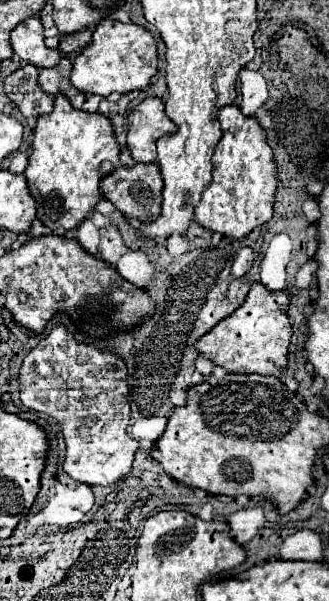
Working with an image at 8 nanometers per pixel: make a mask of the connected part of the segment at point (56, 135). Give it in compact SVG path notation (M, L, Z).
M57 95L53 113L39 117L31 149L33 149L33 153L29 157L29 167L25 171L27 185L29 185L31 195L39 203L37 219L43 225L47 225L53 233L67 233L67 231L75 229L81 221L85 221L91 215L91 211L95 209L95 205L101 201L99 181L103 177L111 175L115 169L123 167L119 161L121 147L113 133L111 121L101 113L87 113L87 111L73 109L73 105L69 103L69 99L65 95Z

